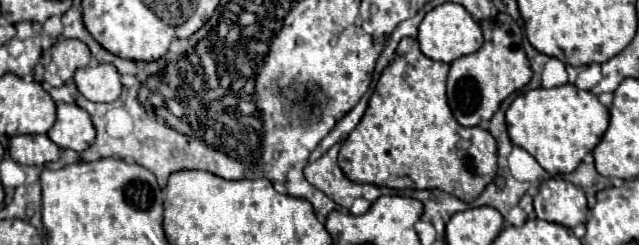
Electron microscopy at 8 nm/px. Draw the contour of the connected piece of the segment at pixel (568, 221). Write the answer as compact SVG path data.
M550 177L542 181L540 191L534 197L534 211L538 219L572 229L586 221L588 203L580 187L574 187L562 177Z

